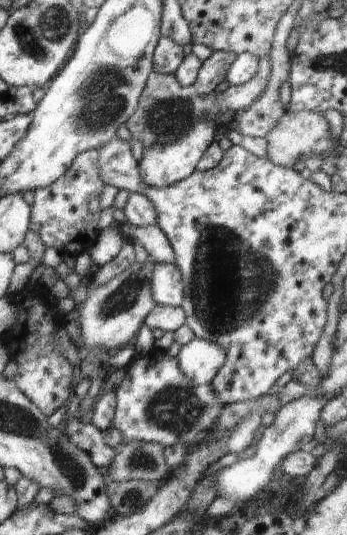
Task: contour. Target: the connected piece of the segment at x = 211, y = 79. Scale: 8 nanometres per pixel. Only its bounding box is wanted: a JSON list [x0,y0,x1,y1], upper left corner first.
[192,51,237,95]

